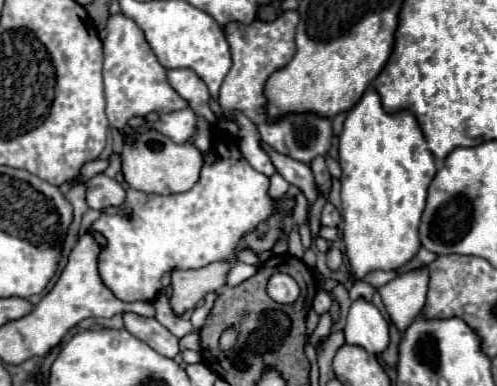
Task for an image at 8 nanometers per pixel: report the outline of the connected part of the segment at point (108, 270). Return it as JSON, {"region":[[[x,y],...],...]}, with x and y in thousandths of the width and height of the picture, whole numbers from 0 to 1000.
{"region":[[[433,345],[433,386],[441,417],[433,427],[412,427],[404,443],[404,464],[384,495],[324,510],[312,500],[288,500],[276,490],[256,495],[256,521],[243,536],[252,557],[215,557],[207,552],[187,583],[187,598],[203,598],[215,619],[215,640],[199,666],[199,707],[207,733],[252,785],[268,780],[308,780],[324,749],[324,712],[348,697],[404,697],[429,676],[473,681],[473,645],[493,614],[517,593],[525,573],[537,573],[549,552],[557,552],[557,521],[541,510],[541,459],[513,443],[473,370],[457,365],[457,350]]]}

